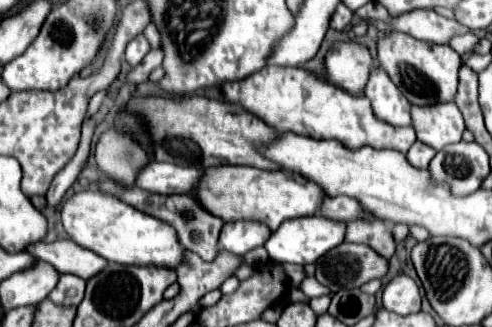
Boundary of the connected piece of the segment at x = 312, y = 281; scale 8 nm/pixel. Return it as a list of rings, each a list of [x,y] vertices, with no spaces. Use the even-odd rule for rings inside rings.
[[[315,277],[303,279],[301,285],[299,285],[299,289],[301,289],[309,299],[311,299],[311,297],[319,297],[319,295],[329,295],[329,289],[321,287],[321,283],[317,283]]]

